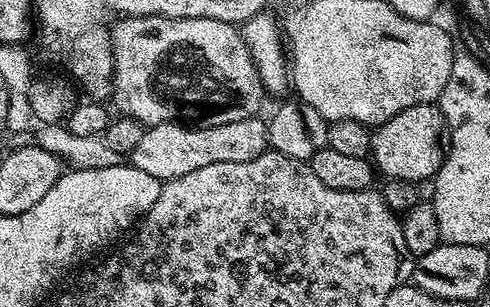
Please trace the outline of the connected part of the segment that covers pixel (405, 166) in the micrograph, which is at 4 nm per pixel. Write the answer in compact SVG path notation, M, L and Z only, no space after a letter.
M439 105L406 108L398 112L398 116L375 127L372 136L371 161L379 173L380 170L384 173L385 179L401 178L417 184L423 183L423 178L431 179L440 169L446 153L442 145L445 134L446 127Z

